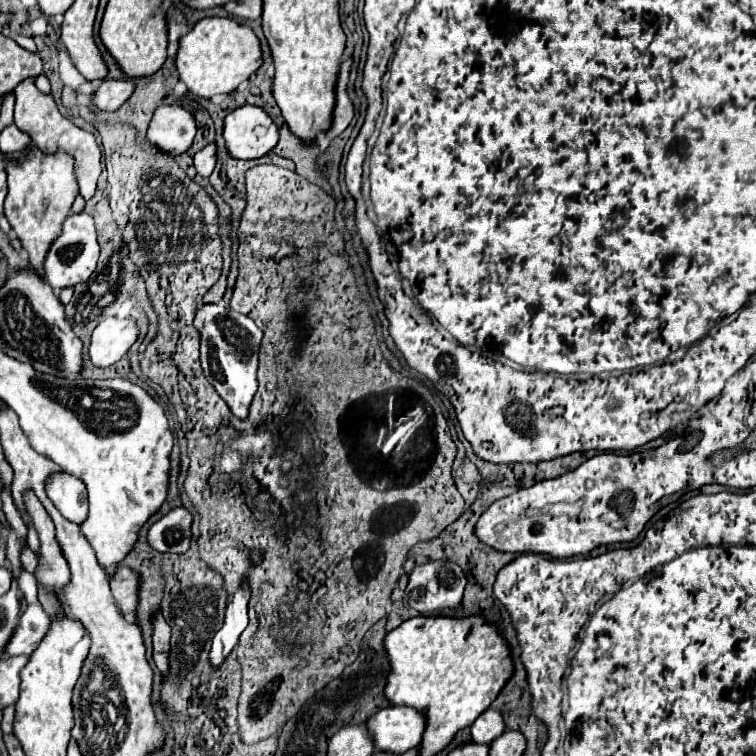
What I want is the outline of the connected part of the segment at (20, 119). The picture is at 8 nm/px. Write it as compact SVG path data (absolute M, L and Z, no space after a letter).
M29 77L19 83L14 89L15 108L14 123L19 126L19 130L27 132L35 146L45 152L67 152L69 156L75 158L75 176L79 182L79 194L89 200L95 194L95 186L97 186L97 178L101 174L101 148L95 140L95 136L91 132L85 132L81 128L77 128L73 122L69 122L67 118L61 116L61 112L57 110L56 103L51 94L39 94L35 86L35 77Z

